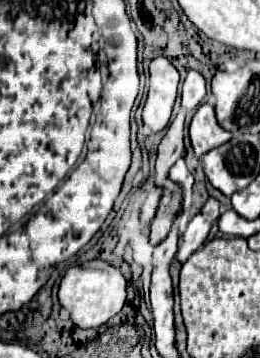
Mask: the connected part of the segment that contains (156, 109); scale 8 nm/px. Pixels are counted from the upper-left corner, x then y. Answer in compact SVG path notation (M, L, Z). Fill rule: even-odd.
M159 56L149 64L149 96L143 108L143 124L153 132L161 132L171 118L177 98L179 72L171 60Z

